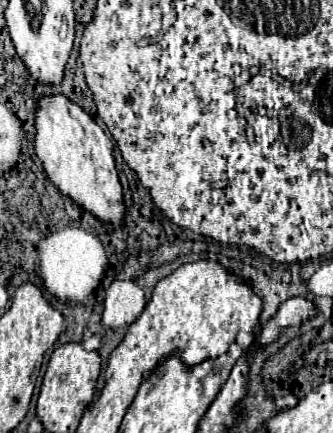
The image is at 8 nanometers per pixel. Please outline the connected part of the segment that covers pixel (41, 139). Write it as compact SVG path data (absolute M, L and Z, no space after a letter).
M57 93L37 99L35 129L35 153L59 191L71 197L85 211L93 213L97 219L121 223L125 207L115 159L111 153L111 141L95 119L69 97Z

